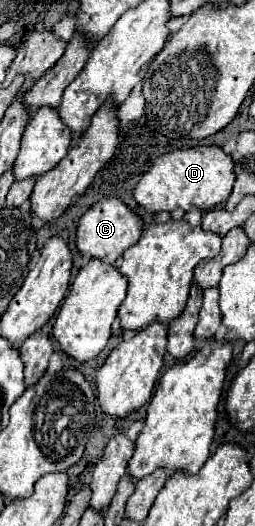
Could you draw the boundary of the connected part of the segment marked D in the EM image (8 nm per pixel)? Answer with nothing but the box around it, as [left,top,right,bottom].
[133,144,235,212]

